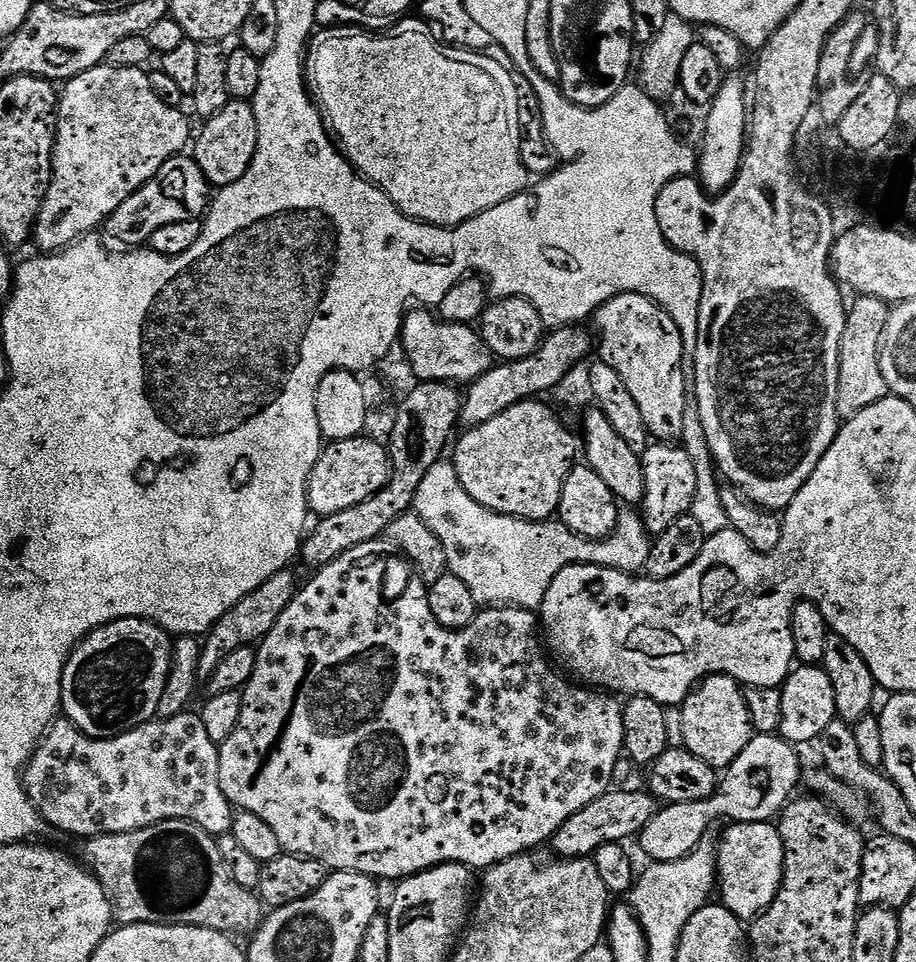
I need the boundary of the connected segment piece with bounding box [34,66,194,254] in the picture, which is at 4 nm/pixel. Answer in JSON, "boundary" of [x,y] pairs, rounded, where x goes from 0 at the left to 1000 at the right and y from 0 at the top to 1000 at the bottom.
{"boundary":[[[110,69],[94,73],[90,77],[85,77],[80,83],[73,84],[63,100],[61,151],[57,157],[57,188],[50,198],[50,206],[46,210],[44,221],[39,228],[37,254],[44,257],[40,259],[45,263],[56,264],[75,258],[84,249],[90,249],[93,245],[104,242],[106,240],[104,237],[108,233],[110,236],[110,234],[118,230],[127,221],[129,214],[133,214],[133,210],[138,210],[138,206],[142,206],[155,192],[164,189],[164,185],[168,185],[168,181],[172,181],[172,177],[177,177],[177,173],[182,166],[198,161],[204,155],[201,154],[204,150],[206,153],[207,147],[212,141],[212,133],[210,137],[204,123],[199,117],[200,115],[197,112],[187,112],[181,106],[177,106],[174,98],[166,93],[165,78],[157,71],[123,71],[121,69]]]}

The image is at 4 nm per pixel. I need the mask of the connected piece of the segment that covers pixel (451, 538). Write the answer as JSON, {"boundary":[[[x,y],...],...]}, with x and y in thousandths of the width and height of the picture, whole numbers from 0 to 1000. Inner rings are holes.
{"boundary":[[[485,480],[479,485],[472,486],[469,493],[465,493],[463,498],[464,504],[456,517],[457,527],[463,527],[457,533],[461,543],[465,543],[465,547],[469,547],[469,551],[474,551],[474,555],[478,555],[478,559],[483,563],[483,568],[487,572],[487,584],[489,585],[489,595],[498,598],[513,611],[513,616],[520,623],[521,629],[524,630],[558,630],[560,632],[575,632],[578,634],[588,633],[590,627],[596,622],[596,613],[600,613],[600,605],[605,605],[605,601],[609,601],[609,593],[618,593],[618,588],[623,586],[647,586],[648,588],[657,588],[658,590],[669,590],[676,595],[684,595],[687,597],[699,597],[703,595],[705,584],[710,580],[710,572],[712,571],[713,558],[707,556],[705,547],[703,546],[703,537],[693,527],[686,526],[677,533],[677,542],[672,545],[672,551],[668,556],[659,561],[640,561],[635,557],[629,557],[618,546],[608,543],[606,540],[595,541],[567,541],[564,536],[553,536],[552,534],[544,534],[539,530],[535,530],[531,526],[526,526],[522,522],[517,522],[517,518],[513,518],[513,514],[509,514],[509,509],[504,505],[504,501],[500,497],[500,489],[491,480]]]}

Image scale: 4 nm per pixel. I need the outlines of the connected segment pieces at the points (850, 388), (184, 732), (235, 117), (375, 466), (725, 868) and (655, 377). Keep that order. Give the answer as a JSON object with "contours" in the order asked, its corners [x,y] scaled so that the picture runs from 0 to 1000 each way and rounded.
{"contours":[[[[939,308],[931,316],[929,313],[925,326],[924,343],[919,347],[917,357],[917,388],[915,389],[915,426],[921,435],[937,431],[941,426],[945,426],[945,422],[954,422],[954,418],[971,411],[967,393],[963,393],[961,379],[961,353],[965,350],[965,344],[969,338],[971,317],[957,308]]],[[[202,738],[192,745],[163,748],[160,753],[151,755],[141,761],[134,761],[134,763],[127,765],[123,769],[104,769],[92,761],[84,759],[74,747],[62,747],[57,756],[52,758],[48,768],[45,769],[44,777],[40,778],[35,789],[32,790],[28,799],[31,830],[35,833],[35,837],[38,838],[40,844],[44,845],[47,856],[49,858],[58,857],[59,860],[67,861],[68,864],[75,865],[79,869],[87,869],[86,871],[111,869],[115,865],[145,865],[146,863],[155,863],[165,857],[181,854],[182,852],[205,852],[235,870],[252,866],[255,841],[247,830],[247,825],[242,825],[242,813],[238,809],[240,779],[225,763],[225,755],[221,755],[221,746],[217,742],[210,741],[209,744],[207,741],[209,739]]],[[[253,104],[241,116],[226,122],[224,129],[227,130],[219,137],[217,134],[212,146],[212,154],[214,150],[212,165],[228,192],[241,196],[248,191],[260,189],[260,185],[264,185],[264,181],[269,181],[282,152],[284,126],[277,123],[274,107]]],[[[394,451],[386,455],[365,457],[350,469],[336,497],[336,527],[346,537],[382,530],[382,526],[400,522],[424,504],[424,498],[428,495],[428,479],[424,477],[422,465],[400,454]]],[[[840,854],[837,857],[799,857],[790,865],[790,870],[785,870],[784,885],[782,888],[782,904],[784,907],[784,931],[791,944],[796,944],[800,950],[805,952],[810,958],[820,958],[826,952],[832,951],[841,941],[845,938],[845,933],[852,924],[852,918],[856,912],[856,880],[854,879],[854,871],[852,870],[850,860],[846,856]]],[[[697,306],[666,310],[648,325],[650,333],[654,373],[662,380],[670,380],[683,397],[697,426],[701,426],[709,454],[721,459],[741,458],[751,424],[753,428],[753,395],[747,392],[748,346],[726,320]]]]}

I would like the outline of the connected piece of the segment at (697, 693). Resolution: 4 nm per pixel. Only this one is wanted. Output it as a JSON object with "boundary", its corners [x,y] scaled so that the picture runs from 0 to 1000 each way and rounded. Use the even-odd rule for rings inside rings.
{"boundary":[[[770,703],[747,727],[741,740],[742,761],[747,764],[746,777],[766,788],[766,792],[775,792],[775,796],[783,800],[798,796],[801,788],[814,780],[823,764],[812,715],[796,703]]]}

